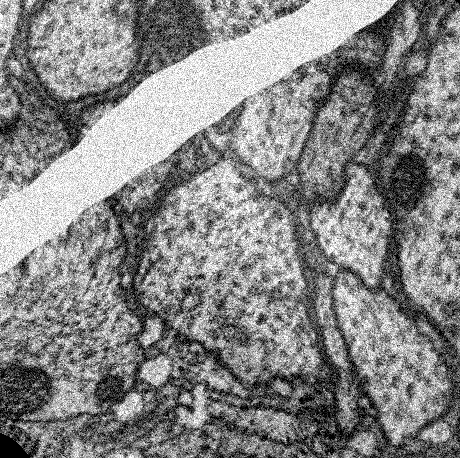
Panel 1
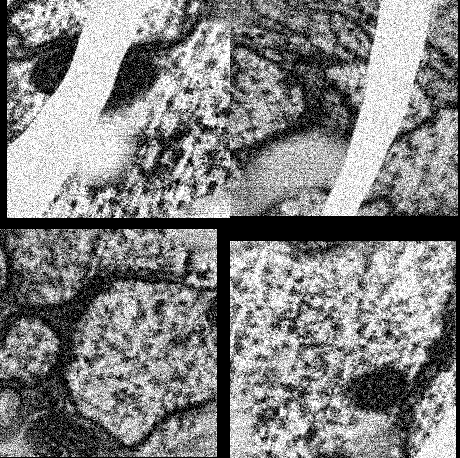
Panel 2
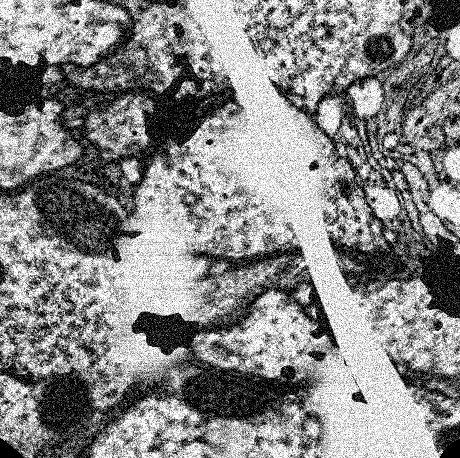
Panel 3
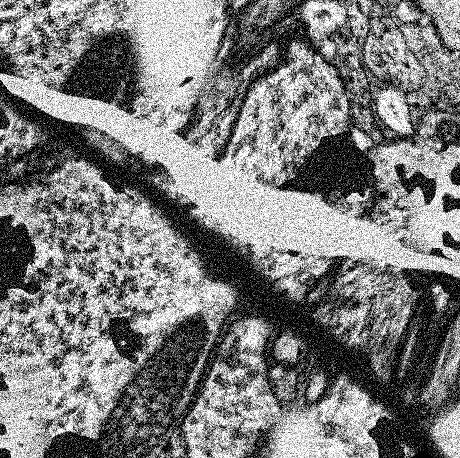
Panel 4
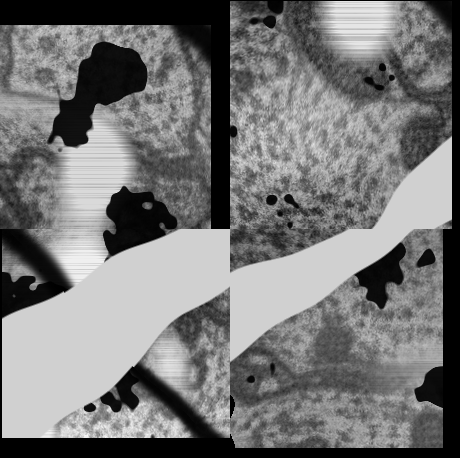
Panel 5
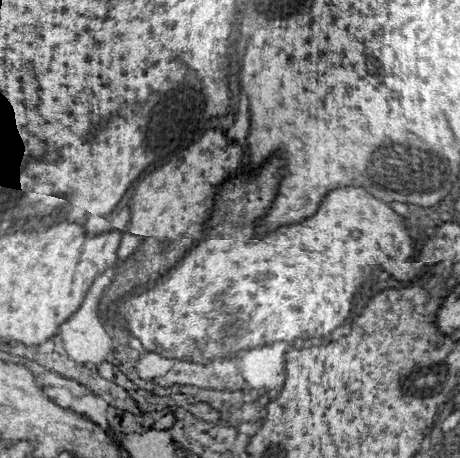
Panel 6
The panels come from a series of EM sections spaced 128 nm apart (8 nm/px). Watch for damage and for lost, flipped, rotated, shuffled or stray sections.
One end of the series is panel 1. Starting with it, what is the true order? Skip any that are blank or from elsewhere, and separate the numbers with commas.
1, 3, 6, 2, 5, 4

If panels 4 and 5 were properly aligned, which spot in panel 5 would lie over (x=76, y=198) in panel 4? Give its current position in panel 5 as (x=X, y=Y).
(x=367, y=332)

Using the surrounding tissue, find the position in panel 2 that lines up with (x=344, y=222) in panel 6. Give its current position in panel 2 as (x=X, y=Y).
(x=137, y=405)

